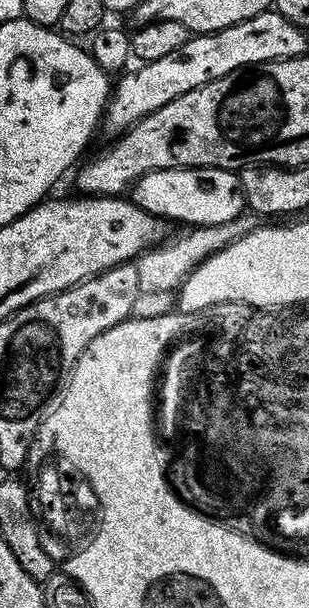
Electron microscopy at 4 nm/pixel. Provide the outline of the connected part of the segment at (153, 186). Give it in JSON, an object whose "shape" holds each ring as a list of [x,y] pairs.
{"shape":[[[159,169],[142,175],[130,190],[130,199],[142,211],[152,217],[163,217],[165,222],[181,221],[184,227],[195,227],[227,223],[243,213],[244,189],[240,185],[239,176],[231,169]]]}

